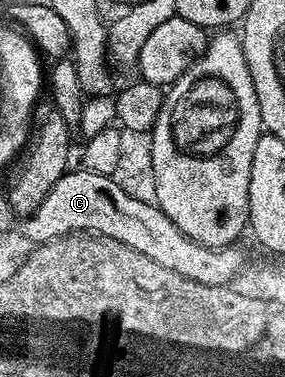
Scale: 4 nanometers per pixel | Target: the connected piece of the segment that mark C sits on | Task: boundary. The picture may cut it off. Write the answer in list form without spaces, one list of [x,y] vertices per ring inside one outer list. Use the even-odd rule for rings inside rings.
[[[85,170],[67,171],[48,190],[44,202],[31,216],[21,221],[20,232],[34,244],[60,239],[70,233],[107,236],[124,242],[132,250],[152,258],[159,266],[180,274],[192,282],[208,286],[229,285],[230,280],[246,264],[246,256],[238,246],[213,248],[202,245],[179,230],[176,222],[164,214],[157,203],[138,201],[122,189],[113,176]]]

